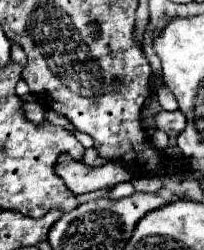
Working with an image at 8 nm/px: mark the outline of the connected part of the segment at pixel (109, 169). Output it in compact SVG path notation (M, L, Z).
M68 154L58 156L56 174L76 194L94 192L100 188L108 188L108 186L132 180L132 174L120 162L106 162L106 164L94 168L94 166L80 162L80 160L74 160Z

